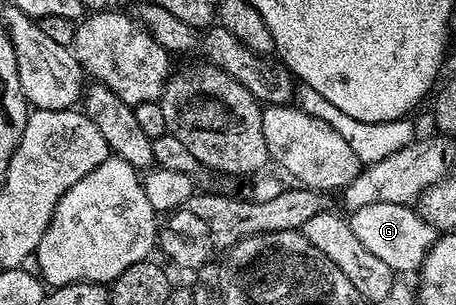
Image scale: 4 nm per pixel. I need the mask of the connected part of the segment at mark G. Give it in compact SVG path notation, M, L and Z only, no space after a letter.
M375 202L361 206L348 216L355 237L379 260L386 262L395 273L416 272L426 253L433 247L437 230L429 222L423 221L416 208L397 202Z

